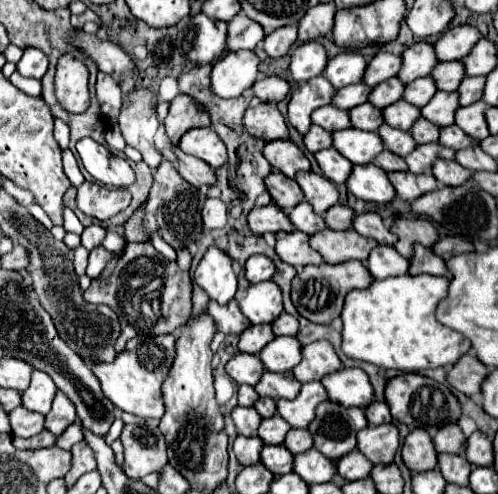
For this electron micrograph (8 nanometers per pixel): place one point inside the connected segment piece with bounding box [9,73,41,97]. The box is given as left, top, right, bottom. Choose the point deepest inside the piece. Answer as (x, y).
(32, 87)

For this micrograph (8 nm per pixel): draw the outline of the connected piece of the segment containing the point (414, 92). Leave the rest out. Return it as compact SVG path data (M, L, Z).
M421 77L421 79L411 81L409 85L405 85L403 101L409 101L417 107L423 107L435 93L437 93L437 87L435 87L433 79L431 77Z

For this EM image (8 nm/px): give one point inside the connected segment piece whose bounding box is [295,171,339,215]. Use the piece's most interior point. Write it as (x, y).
(320, 192)

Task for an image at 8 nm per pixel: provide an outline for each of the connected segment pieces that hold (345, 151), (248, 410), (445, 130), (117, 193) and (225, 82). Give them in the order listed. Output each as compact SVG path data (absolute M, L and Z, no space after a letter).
M343 129L333 133L333 147L349 159L353 165L371 163L373 157L377 157L385 147L377 133L361 131L361 129Z
M235 407L231 411L231 419L233 419L239 435L245 435L245 437L257 435L257 427L261 423L261 417L257 415L257 411L253 407Z
M449 125L449 127L441 127L439 143L457 151L457 149L465 149L465 147L469 147L473 143L479 143L479 141L471 139L469 135L465 135L457 125Z
M83 183L77 187L77 203L79 209L97 219L109 219L123 211L131 201L131 193L127 189L107 189L97 183Z
M229 51L213 63L211 89L219 97L239 97L255 83L259 57L253 51Z

